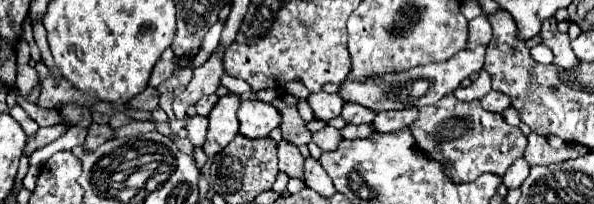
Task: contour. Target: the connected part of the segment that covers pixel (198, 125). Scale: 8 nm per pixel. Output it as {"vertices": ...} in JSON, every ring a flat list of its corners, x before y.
{"vertices":[[193,116,193,118,185,118,185,120,171,120,169,126,174,134,178,134,181,128,187,130,187,138,191,140,193,146,201,146,205,142,205,132,207,132,207,118,201,116]]}

